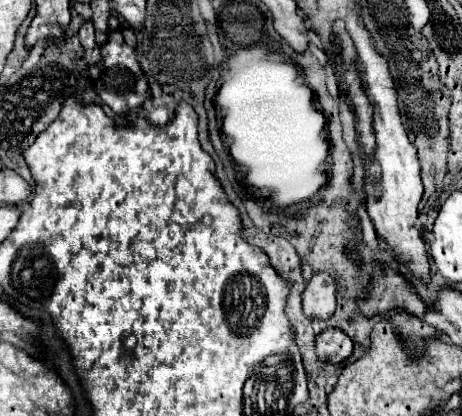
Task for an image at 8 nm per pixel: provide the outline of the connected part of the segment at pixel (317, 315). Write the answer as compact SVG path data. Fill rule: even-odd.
M324 272L314 274L302 294L304 314L312 320L328 320L336 308L334 292L336 292L336 284L332 276L324 276Z

